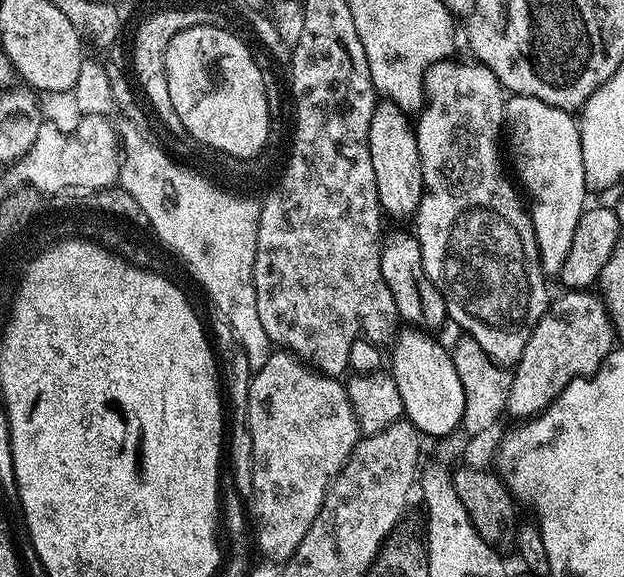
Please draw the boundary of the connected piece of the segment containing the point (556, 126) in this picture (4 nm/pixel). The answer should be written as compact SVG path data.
M512 95L505 100L504 116L510 128L506 145L512 148L512 165L523 192L528 192L532 226L545 274L558 275L570 252L574 231L586 210L584 192L590 187L582 167L582 143L577 118L569 110L550 107L542 99Z

